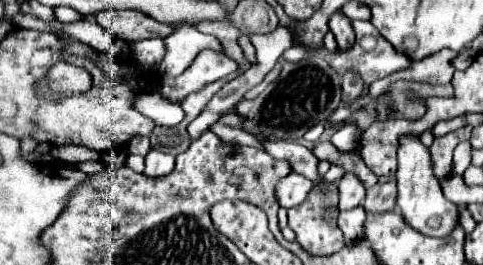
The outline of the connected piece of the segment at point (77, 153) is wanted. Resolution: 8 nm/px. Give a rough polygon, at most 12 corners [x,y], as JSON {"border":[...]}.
{"border":[[53,146],[53,158],[65,164],[101,160],[99,152],[85,146]]}

